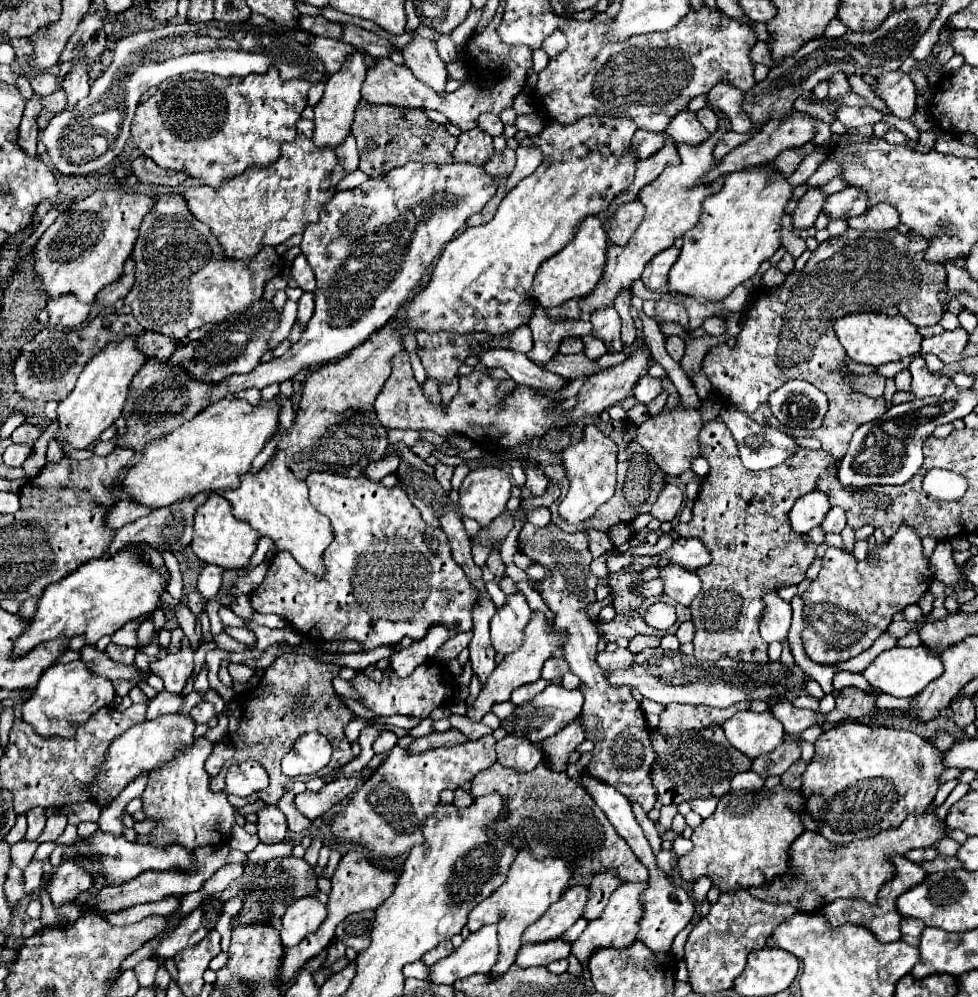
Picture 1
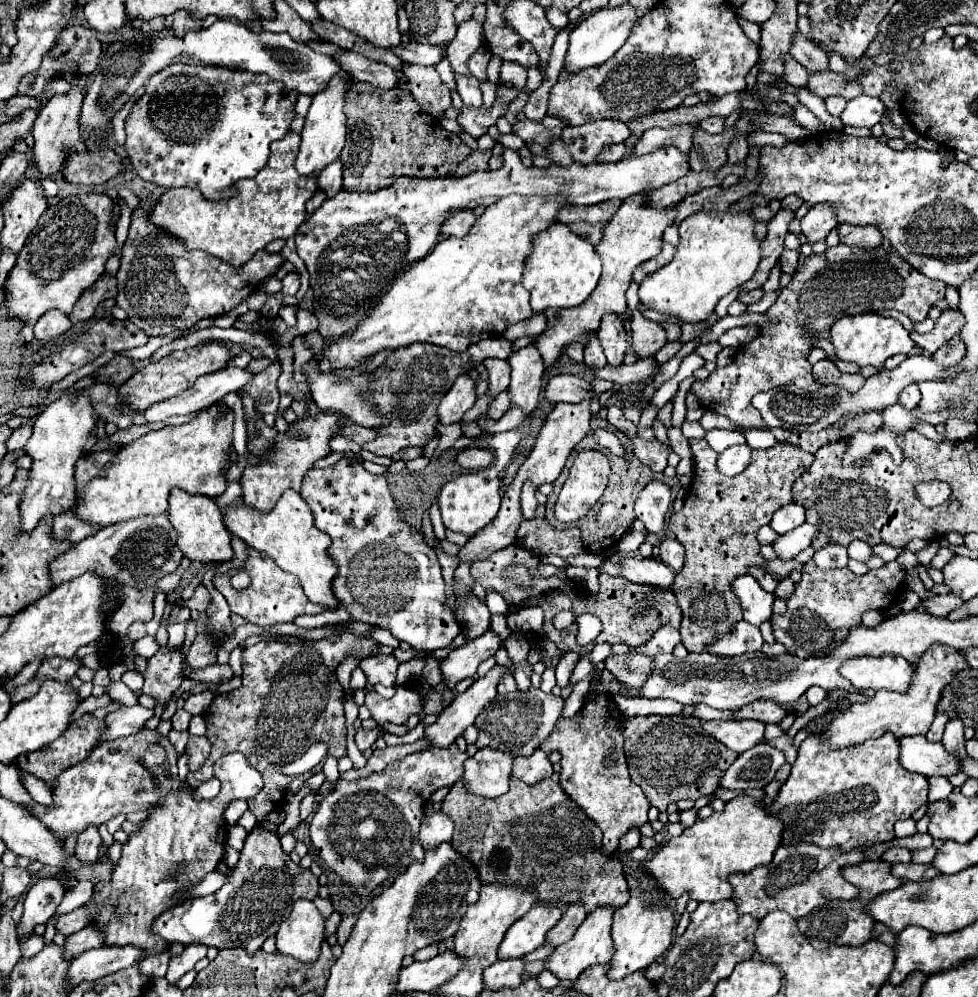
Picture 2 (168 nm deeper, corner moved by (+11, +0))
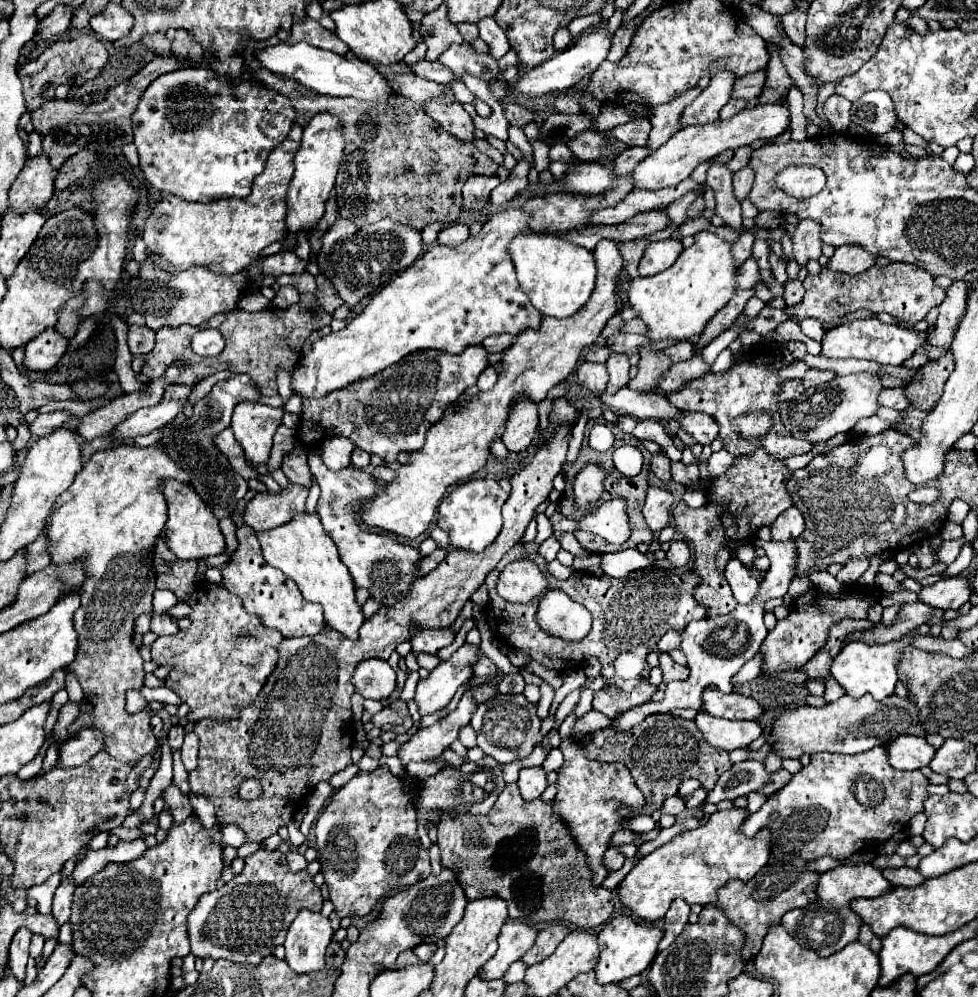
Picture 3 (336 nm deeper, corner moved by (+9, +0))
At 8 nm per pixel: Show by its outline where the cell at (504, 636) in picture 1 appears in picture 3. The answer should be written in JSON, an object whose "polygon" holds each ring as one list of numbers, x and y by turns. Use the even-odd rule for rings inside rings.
{"polygon":[[464,644,450,656,450,660,440,662,428,678,418,682,414,700,422,716,448,706,456,690,472,678,472,666,478,662,478,652,480,646]]}

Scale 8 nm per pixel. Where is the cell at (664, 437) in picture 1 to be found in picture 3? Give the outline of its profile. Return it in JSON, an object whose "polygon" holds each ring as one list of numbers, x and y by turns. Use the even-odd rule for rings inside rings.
{"polygon":[[652,454,650,470,660,478,660,480,670,480,670,460,664,454]]}

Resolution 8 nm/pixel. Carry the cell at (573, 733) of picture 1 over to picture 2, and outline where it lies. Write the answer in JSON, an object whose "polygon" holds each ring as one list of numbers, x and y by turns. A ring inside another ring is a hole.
{"polygon":[[536,748,536,752,530,758,516,758,514,760,514,768,512,768,512,776,526,782,528,786,538,784,544,778,552,776,552,764,548,760,548,754,542,748]]}

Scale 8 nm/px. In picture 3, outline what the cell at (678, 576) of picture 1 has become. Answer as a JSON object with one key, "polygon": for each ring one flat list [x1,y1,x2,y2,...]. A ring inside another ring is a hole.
{"polygon":[[626,548,614,554,602,554,602,570,612,578,626,578,634,570,652,566,652,560,640,554,636,548]]}

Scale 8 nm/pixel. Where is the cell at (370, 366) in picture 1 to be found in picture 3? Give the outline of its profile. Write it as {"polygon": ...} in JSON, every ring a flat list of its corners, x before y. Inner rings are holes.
{"polygon":[[288,484,278,494,274,492,256,492,256,496,248,502,244,522,250,524,250,528,258,530,270,530,280,524,286,524,294,512,304,510,308,496,308,488,300,484]]}

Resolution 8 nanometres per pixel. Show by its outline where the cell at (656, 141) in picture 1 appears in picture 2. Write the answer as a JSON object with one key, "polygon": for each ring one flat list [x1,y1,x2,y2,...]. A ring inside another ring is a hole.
{"polygon":[[612,144,608,148,602,148,598,162,618,162,622,160,624,152,626,152,626,144]]}

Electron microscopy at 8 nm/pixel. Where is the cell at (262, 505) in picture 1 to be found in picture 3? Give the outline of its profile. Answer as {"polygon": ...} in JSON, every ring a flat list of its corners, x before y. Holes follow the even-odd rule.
{"polygon":[[298,512,282,526,256,532,256,538,262,544,264,560,292,578,308,602,322,604,324,618,330,628,338,630,346,638,358,638,364,614,354,598,354,582,348,568,340,562,334,540,324,532,318,512]]}

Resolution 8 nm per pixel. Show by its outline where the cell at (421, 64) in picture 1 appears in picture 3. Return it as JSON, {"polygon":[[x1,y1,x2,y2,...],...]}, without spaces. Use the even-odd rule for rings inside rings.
{"polygon":[[426,102,424,112,434,118,446,132,450,132,454,138,462,142,474,142,474,124,468,112,462,108,460,102]]}

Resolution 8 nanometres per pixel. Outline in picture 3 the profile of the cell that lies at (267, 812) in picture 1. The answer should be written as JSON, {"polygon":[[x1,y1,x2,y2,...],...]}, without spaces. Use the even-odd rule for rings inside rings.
{"polygon":[[260,848,258,852,250,854,244,860,244,870,234,876,224,888,214,890,210,894,204,894,196,908,188,916,188,938,192,946,192,954,198,958,212,958,212,960,230,960,238,964,258,964,264,956,272,954,274,946,284,942,286,930,298,910,310,908,314,912,320,912,322,908,322,894,320,888,312,882,312,876,306,872,290,872,288,862,280,850,264,850]]}

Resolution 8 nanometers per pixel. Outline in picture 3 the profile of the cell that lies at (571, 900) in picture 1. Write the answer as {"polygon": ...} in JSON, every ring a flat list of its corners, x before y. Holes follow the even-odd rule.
{"polygon":[[508,920,508,924,502,926,502,932,498,936,498,952,486,962,486,968,482,968,478,976,486,980,502,978,510,964,520,960,532,948,536,936,538,930,534,926]]}

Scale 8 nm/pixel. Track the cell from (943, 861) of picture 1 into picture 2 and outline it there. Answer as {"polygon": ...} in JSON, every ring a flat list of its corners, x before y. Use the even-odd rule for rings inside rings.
{"polygon":[[914,862,894,864,894,866,892,866,892,874,896,874,896,876,902,878,902,880,914,880,914,882,932,880,932,878,938,876,936,868,932,868,930,864,914,864]]}

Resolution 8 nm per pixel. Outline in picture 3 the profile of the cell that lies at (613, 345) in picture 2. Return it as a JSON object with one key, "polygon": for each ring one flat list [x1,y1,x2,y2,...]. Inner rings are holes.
{"polygon":[[612,350,612,354,610,354,606,366,608,366,608,374,610,374,606,392,618,392,618,388,626,386,628,380,630,380,630,378,628,378,628,368,630,368,628,356,626,356,626,354,618,354,618,352]]}

